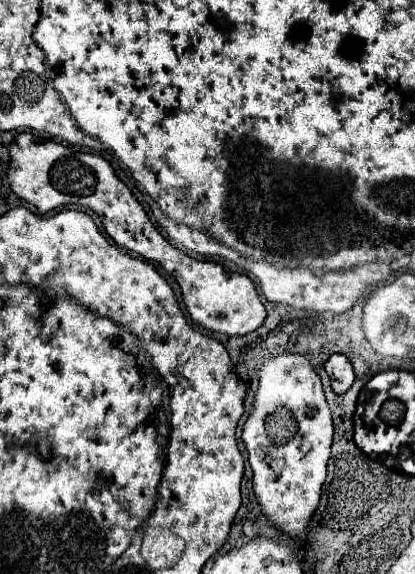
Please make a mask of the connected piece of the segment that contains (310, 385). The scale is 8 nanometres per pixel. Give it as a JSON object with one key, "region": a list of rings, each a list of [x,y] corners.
{"region":[[[284,353],[268,359],[258,369],[258,387],[254,393],[256,395],[252,403],[252,413],[244,423],[242,441],[254,471],[256,499],[274,525],[278,525],[282,531],[286,531],[292,537],[304,537],[306,525],[320,501],[320,489],[326,479],[326,465],[330,459],[330,445],[334,433],[330,407],[324,399],[320,377],[306,355]]]}

